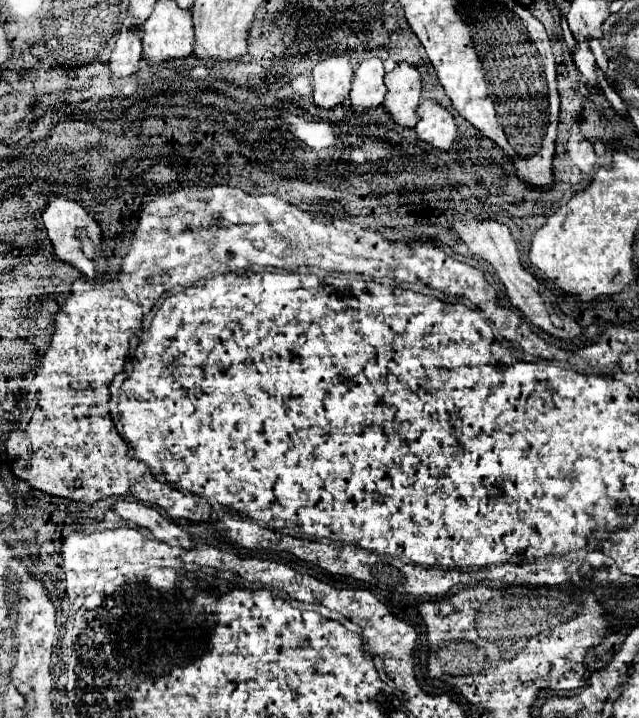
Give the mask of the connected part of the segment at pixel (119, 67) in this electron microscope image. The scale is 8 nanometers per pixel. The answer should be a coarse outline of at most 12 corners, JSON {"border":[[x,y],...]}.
{"border":[[123,25],[111,53],[115,77],[139,71],[141,35]]}

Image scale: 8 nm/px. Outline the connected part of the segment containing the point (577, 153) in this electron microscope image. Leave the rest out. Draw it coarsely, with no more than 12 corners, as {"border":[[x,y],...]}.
{"border":[[587,139],[571,145],[575,165],[589,173],[593,169],[595,153]]}

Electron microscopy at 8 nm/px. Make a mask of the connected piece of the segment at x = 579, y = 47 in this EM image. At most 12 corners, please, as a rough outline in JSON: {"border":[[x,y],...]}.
{"border":[[575,43],[573,59],[581,77],[597,87],[595,57],[585,43]]}

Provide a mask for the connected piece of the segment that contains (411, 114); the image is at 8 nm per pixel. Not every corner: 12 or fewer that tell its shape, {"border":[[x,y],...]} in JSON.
{"border":[[399,63],[385,73],[385,107],[403,127],[417,123],[421,75]]}

